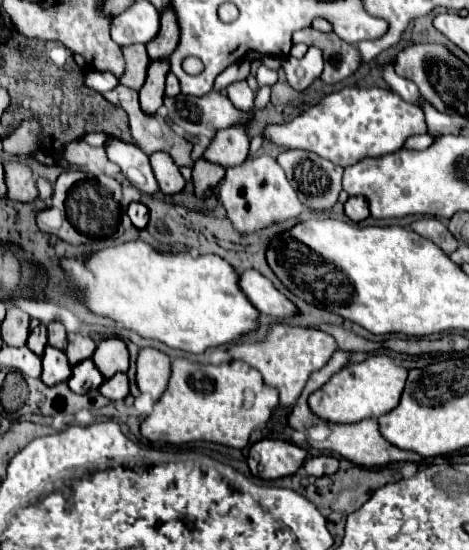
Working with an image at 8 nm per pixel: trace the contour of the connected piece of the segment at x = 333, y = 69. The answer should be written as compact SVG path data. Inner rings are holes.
M303 28L293 34L293 44L307 44L307 46L319 46L323 50L325 58L325 72L321 80L329 86L349 78L359 68L359 52L355 46L349 46L347 42L341 42L333 32L323 34L313 28Z

